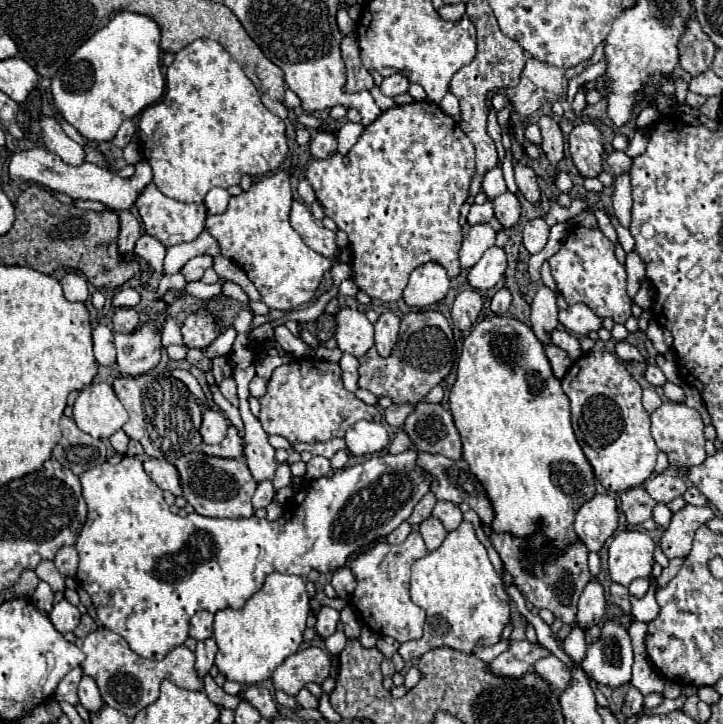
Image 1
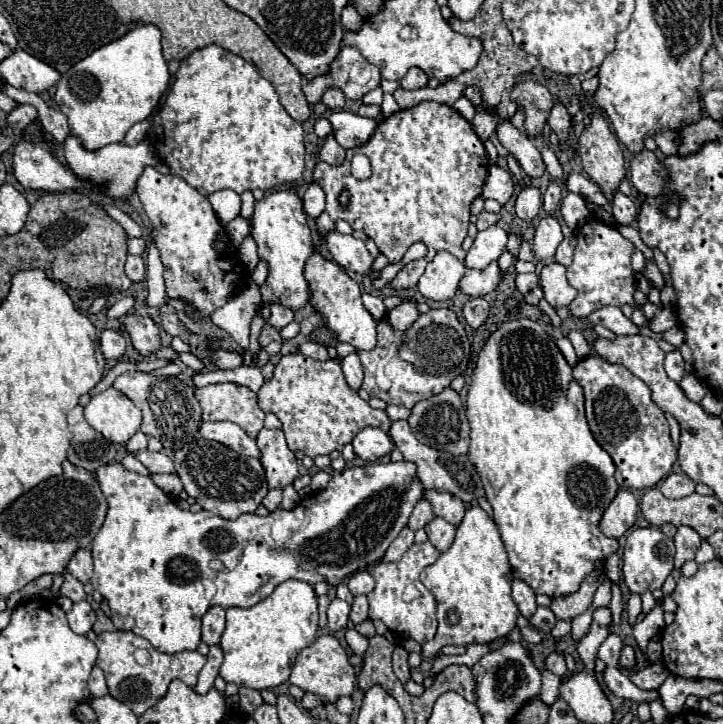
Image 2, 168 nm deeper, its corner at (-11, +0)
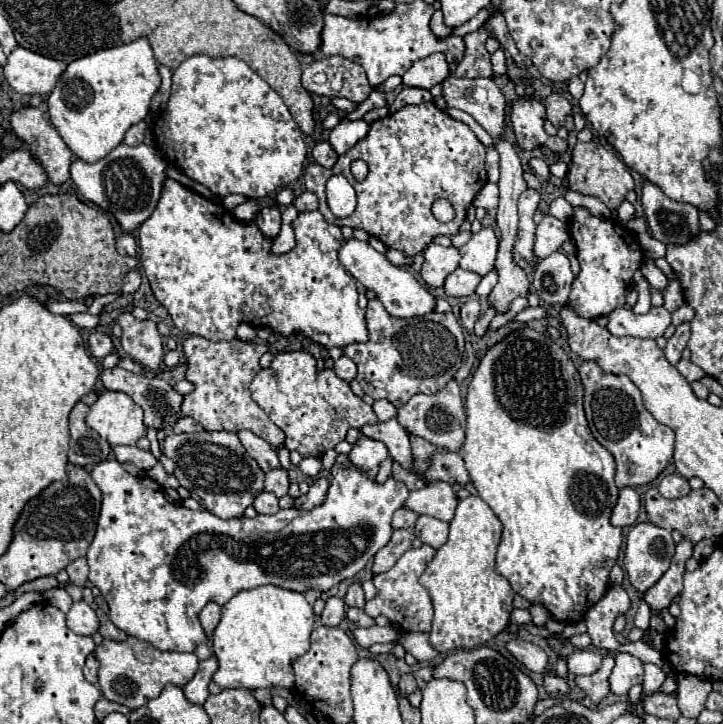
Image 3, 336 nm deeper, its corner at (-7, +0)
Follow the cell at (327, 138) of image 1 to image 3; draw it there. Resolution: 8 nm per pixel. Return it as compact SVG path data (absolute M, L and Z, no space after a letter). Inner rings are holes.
M318 142L318 144L314 146L314 150L312 150L312 156L314 156L314 160L316 160L320 166L324 166L324 168L332 168L332 166L336 164L336 160L338 160L338 154L336 154L334 148L330 146L330 142Z

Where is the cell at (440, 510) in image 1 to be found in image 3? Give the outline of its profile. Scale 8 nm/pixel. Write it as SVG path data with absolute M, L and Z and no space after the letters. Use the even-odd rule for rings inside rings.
M432 482L420 490L412 490L404 506L418 514L428 514L438 520L450 522L454 518L456 504L458 504L458 498L450 484Z

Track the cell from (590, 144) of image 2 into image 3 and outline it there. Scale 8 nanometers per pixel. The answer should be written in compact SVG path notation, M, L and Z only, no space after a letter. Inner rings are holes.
M598 138L590 142L578 142L572 150L572 162L570 162L570 190L576 190L580 194L590 194L600 198L610 210L616 210L626 194L634 190L634 180L630 176L628 166Z

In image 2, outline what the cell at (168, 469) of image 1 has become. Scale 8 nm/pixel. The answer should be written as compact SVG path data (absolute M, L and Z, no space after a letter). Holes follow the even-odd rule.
M138 450L138 452L126 452L134 458L138 458L152 474L168 474L176 472L172 458L168 458L164 452L150 452L150 450Z

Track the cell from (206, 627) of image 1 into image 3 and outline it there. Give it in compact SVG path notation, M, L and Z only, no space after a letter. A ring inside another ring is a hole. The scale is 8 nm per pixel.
M208 602L208 604L202 608L202 612L200 612L200 622L202 622L202 628L204 628L206 636L210 638L212 632L214 632L214 628L216 628L218 622L220 622L220 606L214 604L214 602Z

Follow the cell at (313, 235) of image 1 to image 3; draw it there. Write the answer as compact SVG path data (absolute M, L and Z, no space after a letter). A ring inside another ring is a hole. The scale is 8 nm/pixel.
M356 238L346 240L342 244L340 252L338 252L338 260L362 286L376 292L378 300L384 304L384 308L388 310L390 316L394 316L394 318L414 318L414 316L424 316L424 314L434 310L434 302L436 302L434 296L422 284L418 284L414 274L408 268L392 266L384 258L384 254L376 252L368 242L360 242Z

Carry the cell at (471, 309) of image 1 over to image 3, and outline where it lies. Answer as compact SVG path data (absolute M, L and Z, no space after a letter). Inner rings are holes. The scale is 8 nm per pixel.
M472 298L472 300L462 304L462 308L460 308L460 320L462 320L462 326L468 332L474 330L474 322L478 320L478 316L480 316L480 304L478 304L478 300Z

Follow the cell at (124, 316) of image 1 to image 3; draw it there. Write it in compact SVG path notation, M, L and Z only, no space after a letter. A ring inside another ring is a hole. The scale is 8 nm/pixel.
M122 314L118 318L122 326L122 348L124 352L142 364L148 370L158 370L164 358L164 344L162 336L156 328L154 320L136 320L132 314Z

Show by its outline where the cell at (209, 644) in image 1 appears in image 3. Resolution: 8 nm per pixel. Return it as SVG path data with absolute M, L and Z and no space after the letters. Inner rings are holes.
M210 656L210 658L200 662L200 668L198 668L196 676L184 686L184 694L190 702L204 704L204 700L208 698L208 684L210 684L216 670L218 670L216 656Z

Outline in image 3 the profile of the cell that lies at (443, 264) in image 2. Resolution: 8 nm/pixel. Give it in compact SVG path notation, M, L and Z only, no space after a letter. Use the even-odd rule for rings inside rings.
M430 244L424 252L424 266L420 276L430 288L442 288L446 276L458 268L458 262L460 254L454 246L444 248L440 244Z

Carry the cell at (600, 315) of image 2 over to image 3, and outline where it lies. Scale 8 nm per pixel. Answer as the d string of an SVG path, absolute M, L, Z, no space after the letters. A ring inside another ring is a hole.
M616 308L608 314L608 332L614 336L658 338L670 326L670 312L666 308L650 308L648 314L638 316L626 308Z

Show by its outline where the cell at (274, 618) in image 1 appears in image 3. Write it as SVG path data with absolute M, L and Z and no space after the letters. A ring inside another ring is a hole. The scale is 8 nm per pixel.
M260 586L238 592L222 606L222 620L212 634L218 670L214 682L220 688L294 688L292 662L310 648L314 612L302 592L280 586Z

